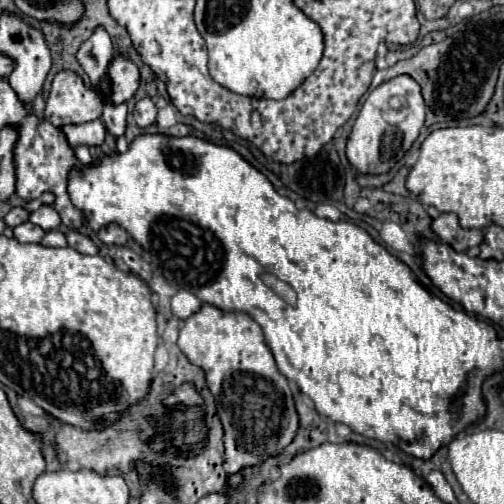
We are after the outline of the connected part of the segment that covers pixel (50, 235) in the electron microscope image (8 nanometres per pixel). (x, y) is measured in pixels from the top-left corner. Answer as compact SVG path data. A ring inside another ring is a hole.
M51 230L51 232L47 232L47 234L43 236L41 244L43 244L45 248L55 248L55 246L63 248L63 246L67 246L67 238L65 238L65 234L63 234L61 230Z

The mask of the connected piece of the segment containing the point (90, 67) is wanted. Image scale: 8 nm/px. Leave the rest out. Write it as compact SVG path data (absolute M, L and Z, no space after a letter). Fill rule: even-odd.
M97 26L95 32L87 42L81 44L77 52L79 64L87 72L93 84L97 84L103 92L107 92L105 86L105 66L109 66L109 58L113 58L113 46L107 30L103 26Z

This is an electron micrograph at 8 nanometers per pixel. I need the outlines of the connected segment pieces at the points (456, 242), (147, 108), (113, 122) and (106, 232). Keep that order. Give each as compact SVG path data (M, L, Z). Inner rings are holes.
M453 212L439 214L439 218L435 218L431 222L431 230L437 234L437 238L441 242L449 244L457 252L465 252L467 248L479 246L481 240L483 240L481 230L465 230L465 228L461 228L459 222L457 222L457 216Z
M143 98L135 104L135 122L139 128L147 128L151 124L155 124L155 118L157 118L157 106L153 104L151 98Z
M105 98L101 120L105 122L109 134L113 134L115 138L125 136L125 126L127 126L127 104L113 106L113 104Z
M107 224L105 228L101 228L101 230L97 232L97 238L99 238L101 242L105 242L107 246L109 246L109 244L125 246L127 240L129 240L129 234L127 234L121 226L117 226L117 224Z

